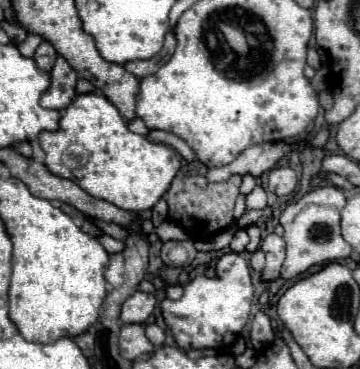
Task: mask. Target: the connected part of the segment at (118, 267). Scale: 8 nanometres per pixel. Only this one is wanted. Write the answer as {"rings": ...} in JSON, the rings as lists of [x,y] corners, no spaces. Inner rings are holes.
{"rings":[[[120,253],[110,255],[110,265],[108,265],[104,277],[112,287],[120,287],[120,283],[124,281],[124,257]]]}

